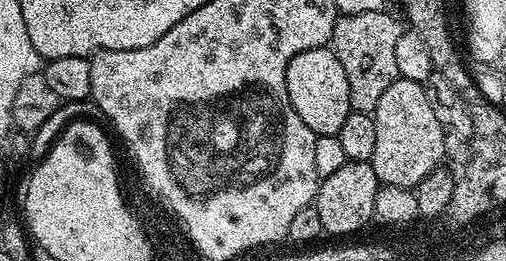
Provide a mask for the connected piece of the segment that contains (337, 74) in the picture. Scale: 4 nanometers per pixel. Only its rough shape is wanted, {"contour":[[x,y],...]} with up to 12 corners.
{"contour":[[332,48],[292,57],[285,78],[307,127],[335,135],[351,112]]}

